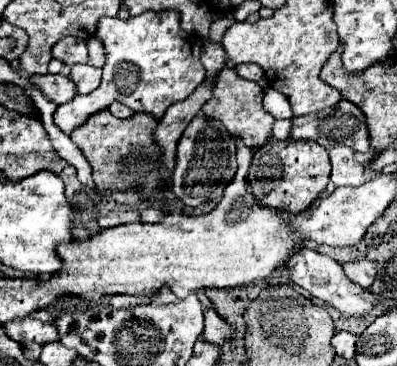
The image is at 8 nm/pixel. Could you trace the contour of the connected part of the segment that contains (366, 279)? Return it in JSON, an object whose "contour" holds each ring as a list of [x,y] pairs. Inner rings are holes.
{"contour":[[[362,260],[362,262],[346,262],[344,266],[346,276],[354,282],[360,284],[362,288],[370,288],[376,280],[376,272],[378,272],[378,262],[374,260]]]}

